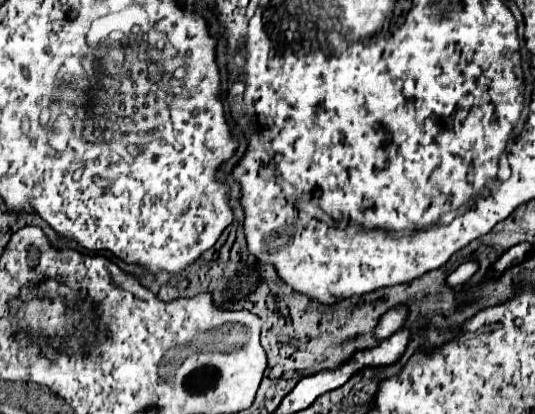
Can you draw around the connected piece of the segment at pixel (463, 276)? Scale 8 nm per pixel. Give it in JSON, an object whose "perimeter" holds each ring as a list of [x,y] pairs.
{"perimeter":[[[469,261],[469,263],[463,263],[463,265],[459,265],[451,275],[449,275],[449,279],[447,279],[447,285],[449,287],[457,287],[457,285],[463,285],[463,283],[467,283],[469,279],[471,279],[471,275],[477,271],[477,263],[473,263],[473,261]]]}

